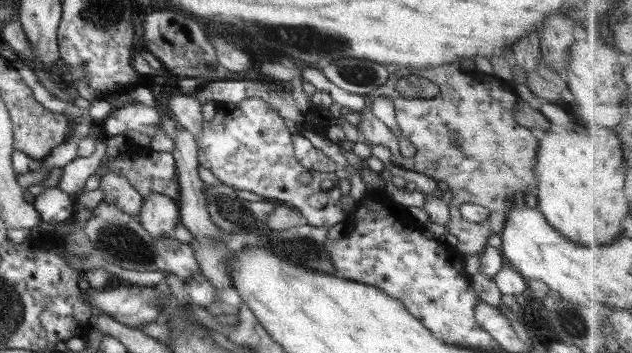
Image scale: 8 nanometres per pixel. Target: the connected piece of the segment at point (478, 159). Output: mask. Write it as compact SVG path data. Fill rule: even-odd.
M447 63L443 67L433 67L433 73L426 74L429 81L422 78L424 77L422 72L409 73L409 71L411 70L397 67L392 74L388 74L386 82L381 87L375 88L371 95L364 96L365 108L360 111L360 122L356 125L361 133L361 141L367 145L387 147L392 164L431 177L445 190L450 191L452 196L448 201L449 219L446 229L447 233L457 238L457 244L452 249L463 256L479 254L487 243L486 237L491 234L498 235L501 231L506 220L506 207L513 205L511 202L513 193L519 192L525 195L530 191L535 192L536 181L533 177L532 165L538 141L531 135L530 130L513 119L518 97L513 91L509 91L509 103L507 103L507 91L501 88L502 79L498 81L493 75L488 75L483 77L482 81L476 80L467 73L457 71L455 67L447 67ZM377 98L385 98L391 102L396 123L394 128L381 123L371 113L370 103L372 99L377 100ZM453 131L457 131L459 135L459 147L453 145L449 139L449 133ZM401 137L405 137L415 147L416 150L412 157L404 157L399 152ZM461 203L475 203L483 206L483 209L488 211L486 219L482 222L464 220L458 212Z

